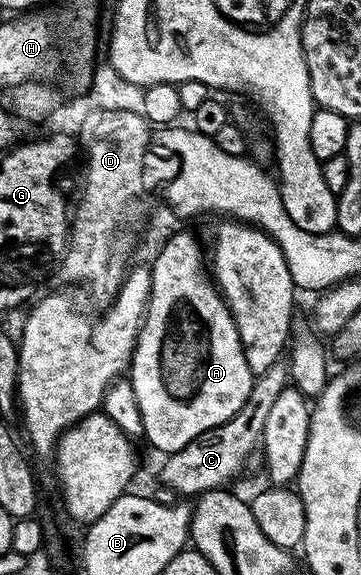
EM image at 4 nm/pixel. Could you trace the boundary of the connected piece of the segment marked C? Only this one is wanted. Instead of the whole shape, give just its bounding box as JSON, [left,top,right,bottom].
[160,363,290,495]

